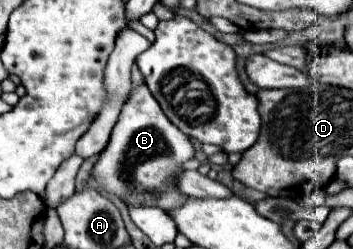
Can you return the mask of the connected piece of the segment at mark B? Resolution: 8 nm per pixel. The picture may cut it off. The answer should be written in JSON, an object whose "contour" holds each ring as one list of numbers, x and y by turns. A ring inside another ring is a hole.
{"contour":[[146,85,132,89,106,149,104,155,100,153,92,171,106,191,118,195,124,203,158,205,164,211,172,211,184,201,184,195,176,187,176,175,180,163,192,159,194,147,190,139,166,119]]}

